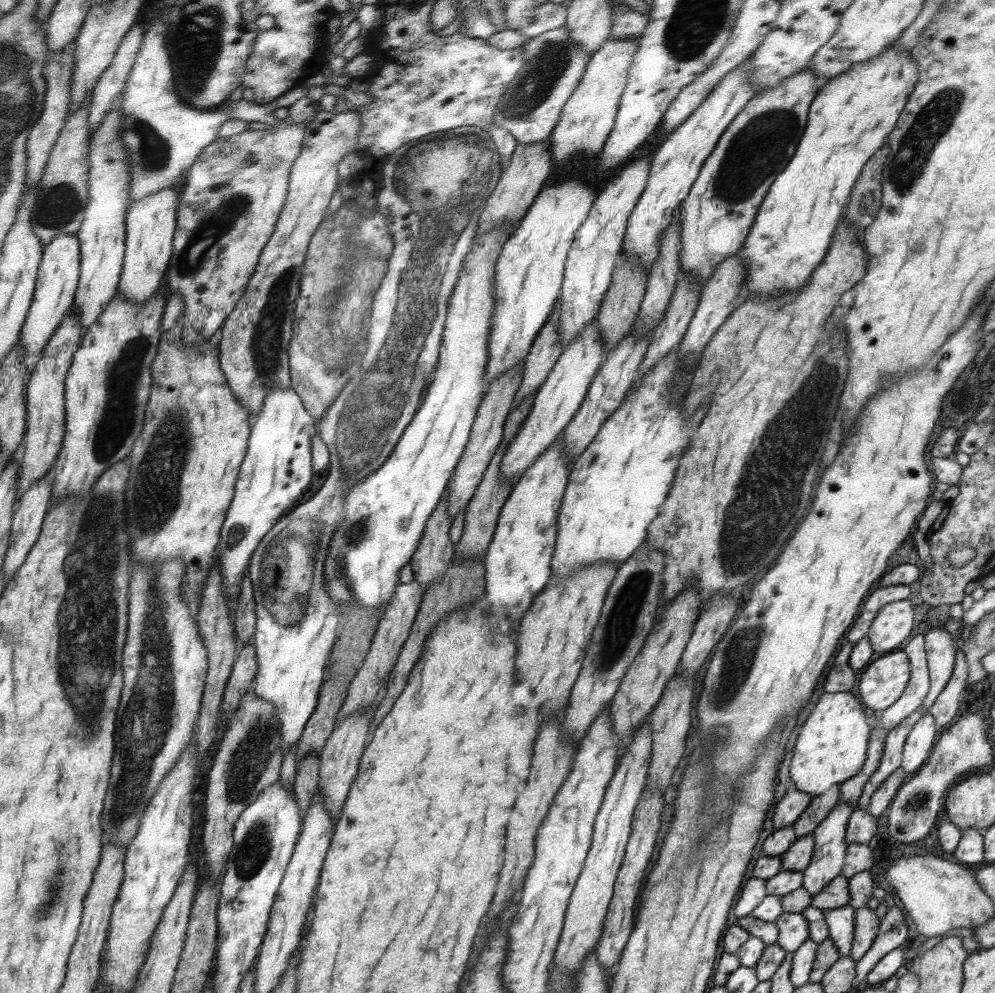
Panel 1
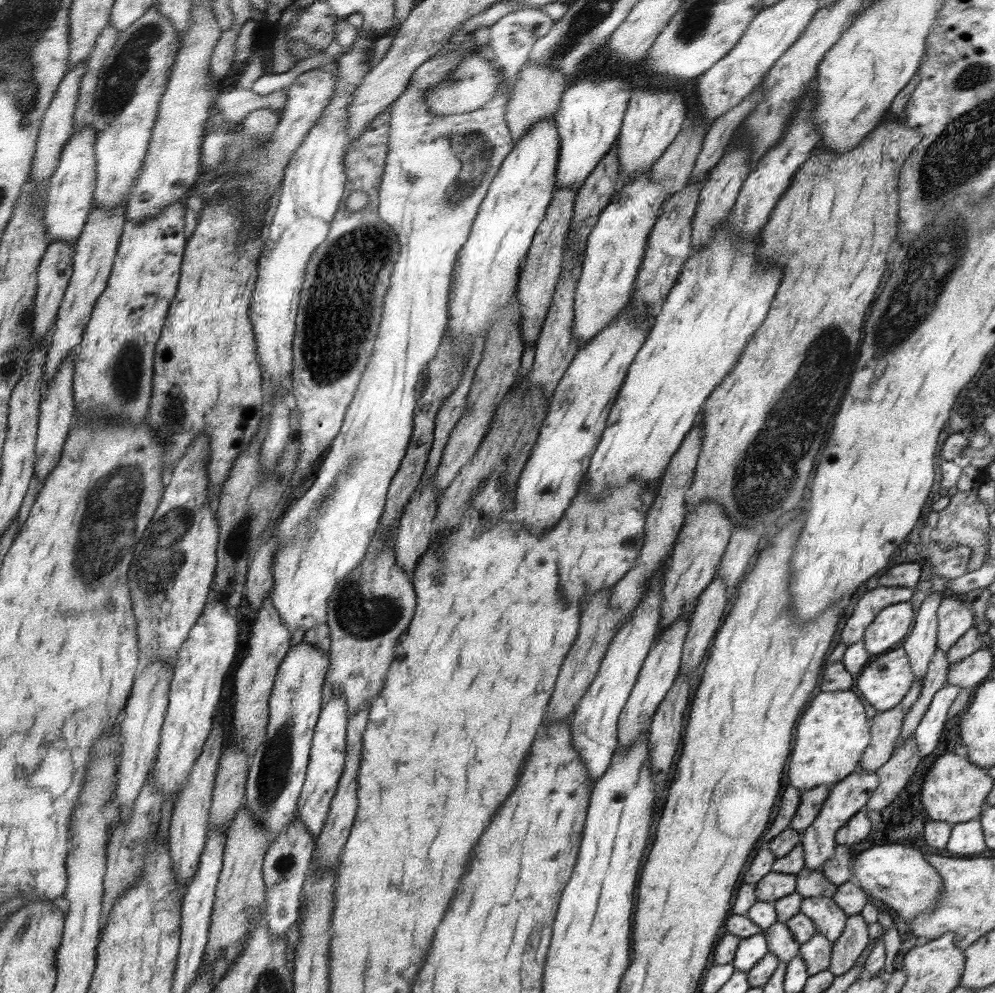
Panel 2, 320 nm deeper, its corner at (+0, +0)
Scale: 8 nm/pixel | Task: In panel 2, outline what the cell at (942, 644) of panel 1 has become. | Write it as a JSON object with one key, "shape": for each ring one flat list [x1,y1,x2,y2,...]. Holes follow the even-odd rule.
{"shape":[[944,595,938,607,937,648,946,654,974,625,974,613,969,604,954,595]]}

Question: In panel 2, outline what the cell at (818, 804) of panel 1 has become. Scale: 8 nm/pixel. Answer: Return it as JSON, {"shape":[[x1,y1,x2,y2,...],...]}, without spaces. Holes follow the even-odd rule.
{"shape":[[824,784,803,791,798,810,794,818,792,818,790,827,800,833,808,829,812,825,812,822,816,820,816,816,818,816,818,812,820,812,824,801,828,798,829,792,830,786,825,786]]}

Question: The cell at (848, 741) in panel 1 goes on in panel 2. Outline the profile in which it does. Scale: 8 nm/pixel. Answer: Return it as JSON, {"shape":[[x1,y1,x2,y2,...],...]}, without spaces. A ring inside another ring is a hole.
{"shape":[[820,692,798,720,794,748,788,762,788,780,802,792,824,784,833,786,858,771,871,742,871,728,862,700,850,692]]}

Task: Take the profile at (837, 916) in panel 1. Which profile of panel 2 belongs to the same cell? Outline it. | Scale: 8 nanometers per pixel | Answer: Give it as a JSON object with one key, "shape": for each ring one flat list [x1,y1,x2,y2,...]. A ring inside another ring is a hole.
{"shape":[[832,897,804,898,800,908,802,914,812,919,817,932,823,934,830,942,834,942,842,934,849,917]]}

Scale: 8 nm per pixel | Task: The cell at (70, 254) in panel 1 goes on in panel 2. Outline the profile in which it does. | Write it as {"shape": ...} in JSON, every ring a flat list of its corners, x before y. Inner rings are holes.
{"shape":[[87,127,74,131,70,142,63,148,55,174,51,176,45,188,44,217,47,224,47,236,50,240,78,242,87,226,88,217,95,208,95,186,98,178,98,157,95,153,96,131]]}

